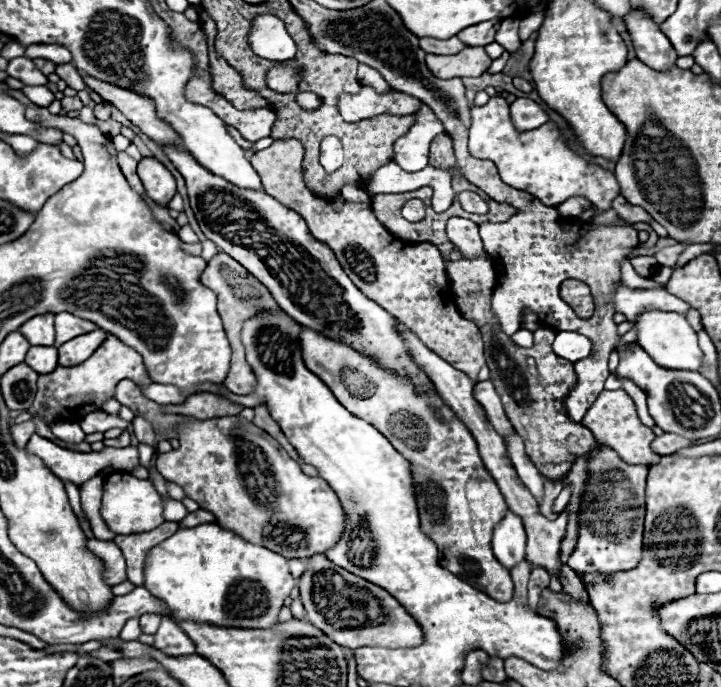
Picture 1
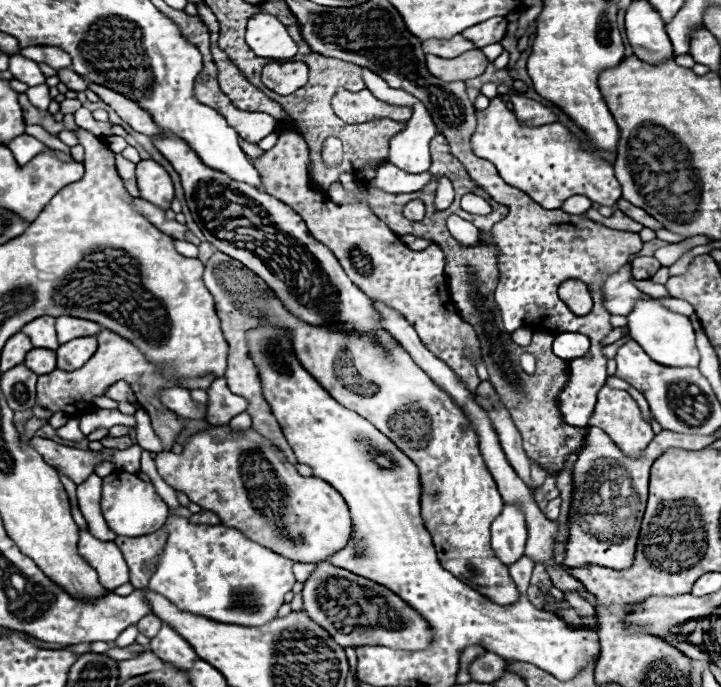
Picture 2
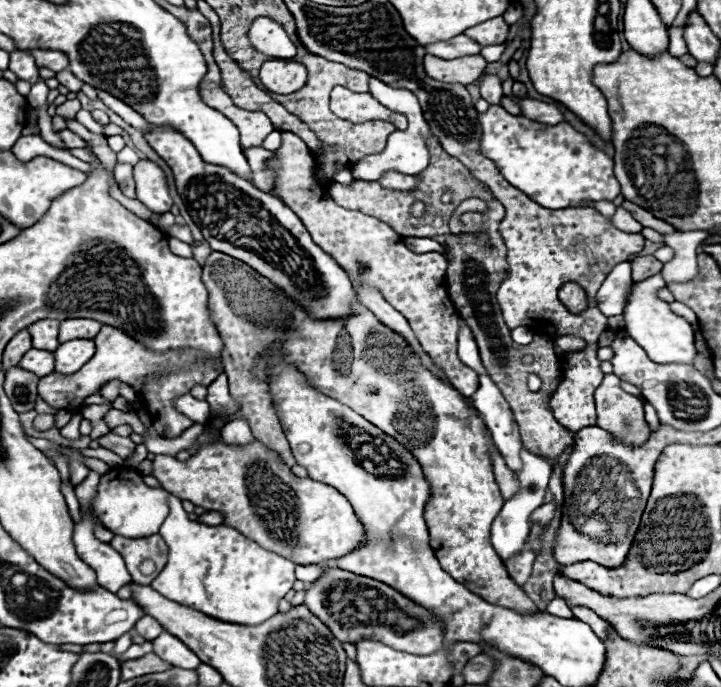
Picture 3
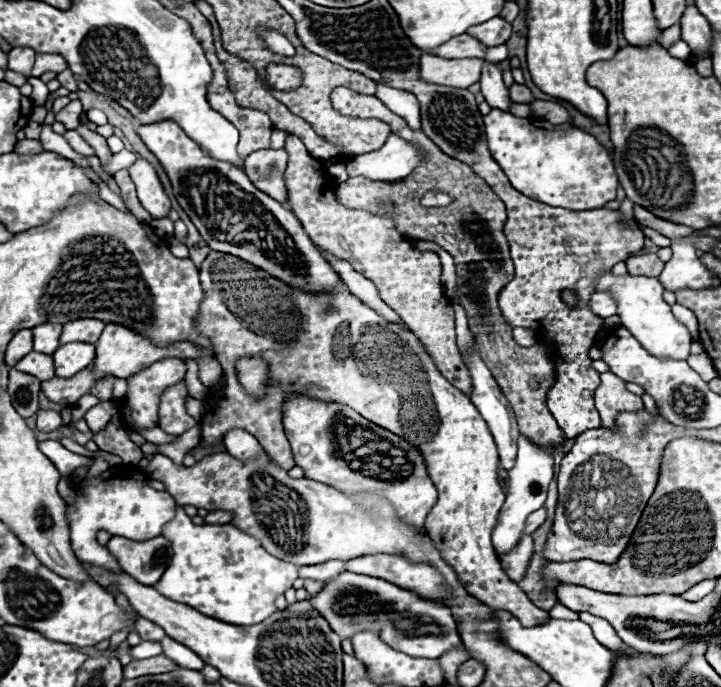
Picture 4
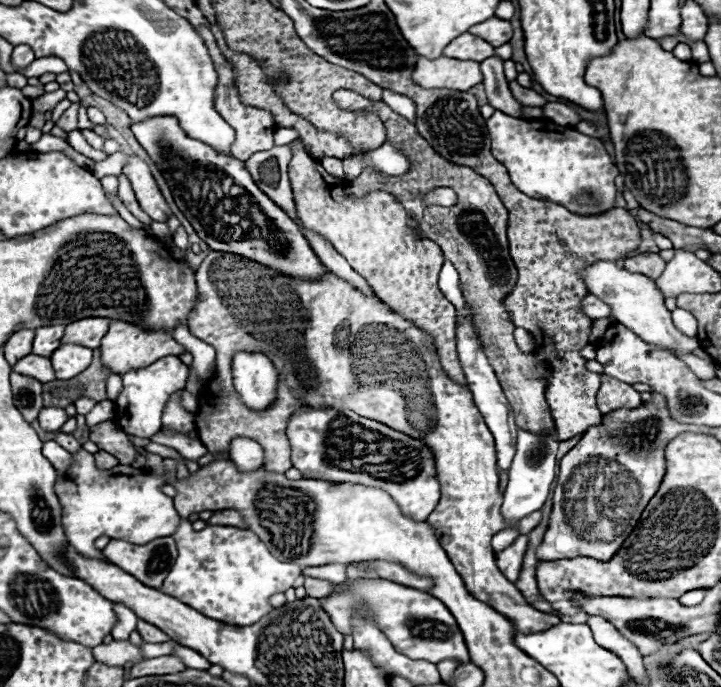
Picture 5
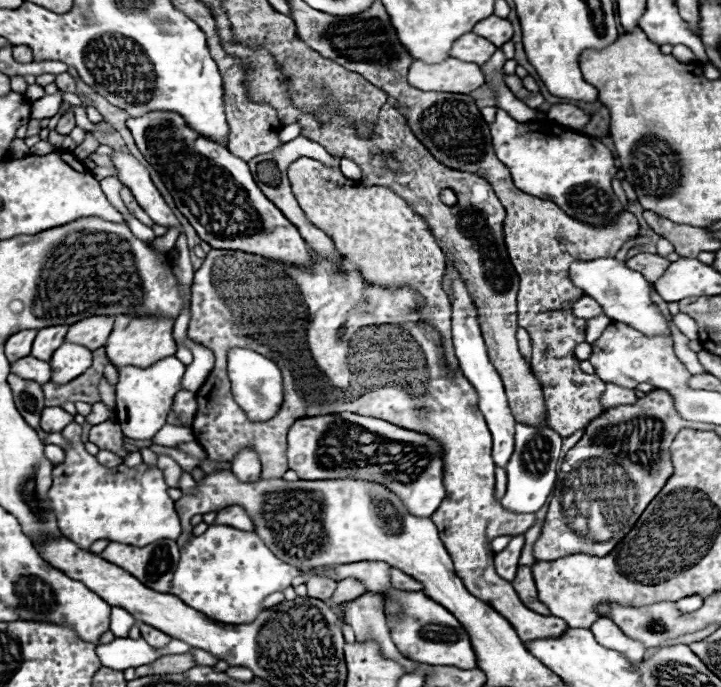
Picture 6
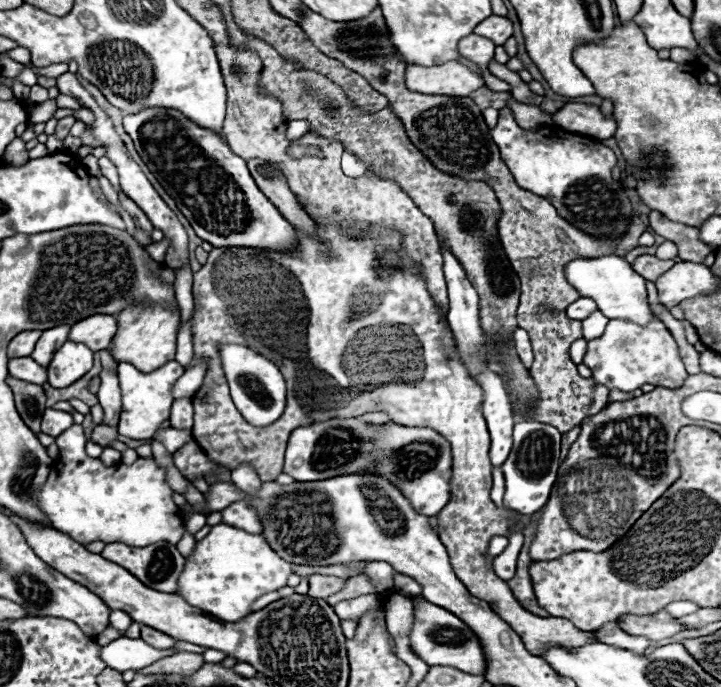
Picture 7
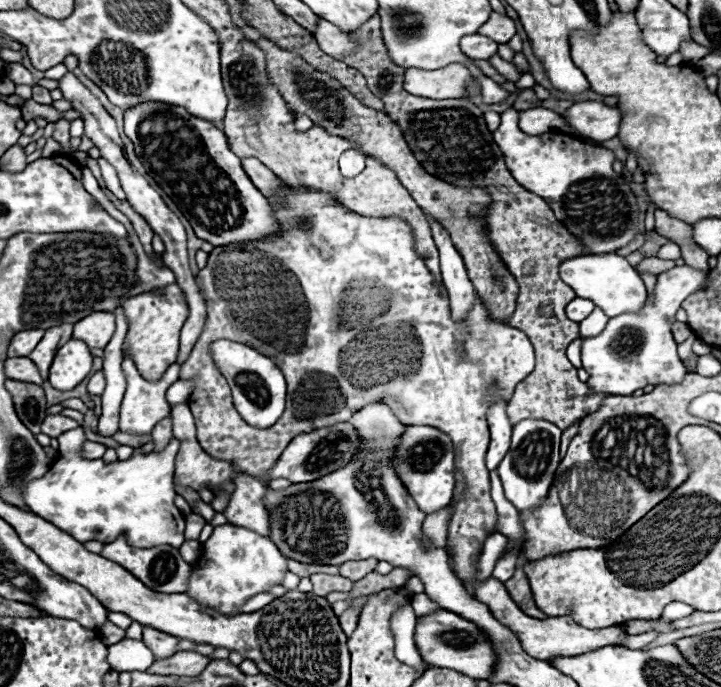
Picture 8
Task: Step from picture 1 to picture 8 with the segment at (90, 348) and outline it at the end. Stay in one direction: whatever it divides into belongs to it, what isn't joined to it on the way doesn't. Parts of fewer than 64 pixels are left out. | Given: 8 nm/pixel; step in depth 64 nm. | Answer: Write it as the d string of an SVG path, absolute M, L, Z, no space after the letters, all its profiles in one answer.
M70 340L58 348L54 362L50 366L50 384L56 390L76 388L92 370L92 354L82 340Z

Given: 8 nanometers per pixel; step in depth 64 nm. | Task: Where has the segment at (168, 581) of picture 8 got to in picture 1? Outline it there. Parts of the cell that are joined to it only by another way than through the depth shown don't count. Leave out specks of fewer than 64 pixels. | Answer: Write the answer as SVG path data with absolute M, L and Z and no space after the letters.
M164 522L162 526L158 526L152 532L144 532L144 534L132 534L132 536L116 536L114 542L122 548L126 564L128 564L128 580L134 586L142 586L144 582L144 564L146 564L146 554L158 546L160 542L164 542L166 538L170 538L170 534L174 534L174 530L178 528L178 522Z

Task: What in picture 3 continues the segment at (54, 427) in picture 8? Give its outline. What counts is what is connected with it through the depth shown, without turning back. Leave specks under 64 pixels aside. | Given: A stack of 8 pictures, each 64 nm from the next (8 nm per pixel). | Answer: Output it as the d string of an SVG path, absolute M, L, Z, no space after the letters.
M38 414L36 418L34 418L34 428L36 430L50 430L50 428L54 428L56 424L54 424L54 414Z

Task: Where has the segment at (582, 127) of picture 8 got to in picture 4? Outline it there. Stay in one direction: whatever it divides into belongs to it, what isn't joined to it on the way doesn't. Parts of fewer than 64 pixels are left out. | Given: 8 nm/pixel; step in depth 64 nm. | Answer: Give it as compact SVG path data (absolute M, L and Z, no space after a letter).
M536 100L530 104L534 116L548 120L550 124L562 124L562 122L572 122L568 110L558 104L558 102L544 102L544 100Z

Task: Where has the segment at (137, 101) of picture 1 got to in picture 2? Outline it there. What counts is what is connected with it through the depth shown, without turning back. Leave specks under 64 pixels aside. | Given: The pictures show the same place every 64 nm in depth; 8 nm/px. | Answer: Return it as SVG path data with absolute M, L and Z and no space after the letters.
M90 82L88 88L90 88L92 92L96 92L104 104L108 104L112 110L116 110L118 116L120 116L124 122L128 122L136 132L142 132L142 134L146 134L146 136L164 134L164 130L160 130L160 128L154 124L154 120L150 118L150 114L148 114L146 110L142 110L136 102L128 100L126 96L122 96L122 94L114 92L114 90L106 88L106 86L98 86L98 84L92 84L92 82Z

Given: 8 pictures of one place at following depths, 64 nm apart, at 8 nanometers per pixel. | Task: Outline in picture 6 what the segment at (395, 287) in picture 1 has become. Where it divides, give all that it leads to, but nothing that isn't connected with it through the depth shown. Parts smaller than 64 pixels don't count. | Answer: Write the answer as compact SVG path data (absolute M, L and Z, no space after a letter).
M298 158L288 166L288 179L292 192L308 216L308 220L324 230L336 244L338 252L350 258L362 274L380 286L410 286L418 290L426 306L420 310L444 336L444 356L450 368L458 366L450 334L450 300L442 288L446 257L422 216L418 216L404 198L396 196L390 188L362 186L346 178L340 168L324 166L312 158Z

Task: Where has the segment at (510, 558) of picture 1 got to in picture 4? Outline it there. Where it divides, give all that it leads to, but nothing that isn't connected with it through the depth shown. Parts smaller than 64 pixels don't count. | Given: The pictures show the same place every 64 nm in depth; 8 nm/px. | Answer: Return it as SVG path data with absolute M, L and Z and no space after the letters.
M526 436L518 438L518 458L514 464L514 470L508 472L508 492L506 492L506 502L500 510L498 516L498 526L492 532L492 544L496 548L498 554L504 554L508 550L512 550L520 536L524 534L524 522L526 518L544 506L546 500L546 492L548 492L548 484L554 478L554 460L552 460L552 448L542 448L538 444L534 444L532 440L526 440Z

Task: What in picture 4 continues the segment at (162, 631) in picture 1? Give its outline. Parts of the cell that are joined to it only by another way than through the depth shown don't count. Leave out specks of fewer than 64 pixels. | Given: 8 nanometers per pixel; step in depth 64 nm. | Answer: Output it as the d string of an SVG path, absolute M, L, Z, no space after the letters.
M166 636L164 640L160 640L160 644L164 646L164 654L166 654L168 658L172 658L180 668L202 670L202 666L206 666L206 664L202 662L202 658L198 658L198 654L194 654L190 648L178 644L176 640L172 640L172 638L168 638L168 636Z

